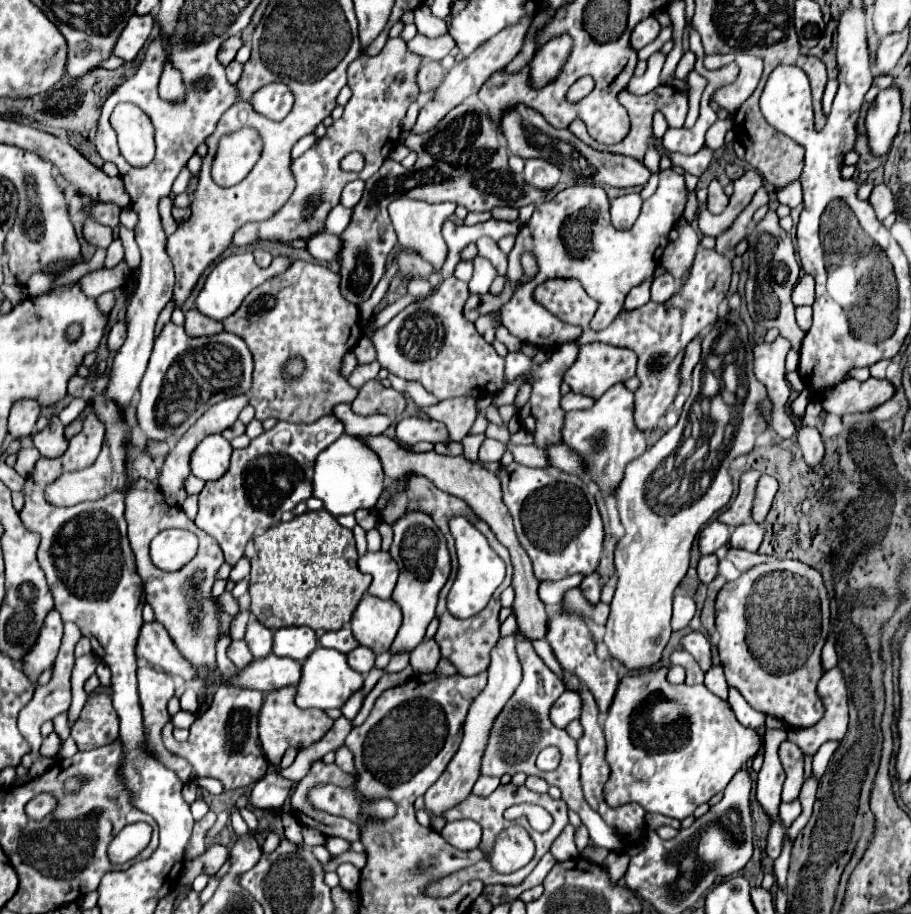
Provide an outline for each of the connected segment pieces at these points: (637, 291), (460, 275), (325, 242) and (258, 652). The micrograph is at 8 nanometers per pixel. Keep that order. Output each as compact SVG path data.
M644 280L644 284L638 284L636 288L632 288L625 299L624 308L633 310L636 306L644 306L646 302L649 302L650 284L652 284L652 280Z
M460 261L455 269L454 275L457 279L468 283L473 273L473 261Z
M316 234L308 240L308 252L322 262L334 262L342 252L342 238L336 234Z
M250 618L248 626L246 626L244 642L248 644L254 658L262 658L262 656L268 656L272 650L272 636L274 636L274 632L270 628L266 628L256 618Z

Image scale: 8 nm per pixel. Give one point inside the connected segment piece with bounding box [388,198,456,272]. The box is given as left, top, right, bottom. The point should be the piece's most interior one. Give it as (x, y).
(418, 224)

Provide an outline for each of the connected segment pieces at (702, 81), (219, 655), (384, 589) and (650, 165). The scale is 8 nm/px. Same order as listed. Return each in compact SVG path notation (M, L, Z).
M692 70L690 76L688 76L688 86L690 86L690 90L688 90L690 112L686 116L686 124L684 126L692 128L694 122L696 122L696 118L698 118L698 106L700 106L700 96L702 96L702 92L706 88L706 78L702 78L700 74L696 74L696 70Z
M226 632L220 640L218 640L218 644L216 644L216 662L218 662L218 670L222 672L222 676L224 676L224 680L228 680L228 678L232 678L234 674L234 664L228 660L228 656L226 656L226 648L228 648L228 644L232 642L232 638L230 638L230 634Z
M366 552L360 560L358 560L358 568L362 574L370 574L372 576L372 584L368 588L368 594L376 596L376 598L390 598L392 590L396 586L398 580L398 566L392 560L392 556L388 552Z
M648 148L643 162L644 165L650 170L651 174L655 174L660 171L660 156L654 148Z

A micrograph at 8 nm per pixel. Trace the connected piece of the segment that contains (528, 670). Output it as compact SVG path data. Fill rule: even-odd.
M518 642L516 644L516 654L520 656L520 664L522 664L522 682L518 686L518 690L514 692L514 696L508 700L508 704L504 706L502 714L498 716L498 720L492 726L492 734L482 758L482 774L488 776L502 776L502 774L510 774L514 776L516 772L526 772L528 776L540 776L544 778L550 786L558 786L562 790L562 800L568 804L570 810L574 810L580 820L584 822L584 826L590 832L590 838L606 848L606 850L622 850L624 844L620 844L620 836L616 836L616 832L612 832L612 828L608 828L608 824L600 818L598 812L594 812L588 802L584 800L582 788L580 788L580 762L578 762L578 750L576 750L576 740L572 740L566 730L556 728L550 718L548 712L552 708L552 704L558 700L558 696L564 692L564 684L562 680L544 664L544 660L536 654L536 650L532 648L530 642ZM546 746L558 746L562 752L562 762L554 772L542 772L536 768L536 756L542 748Z

